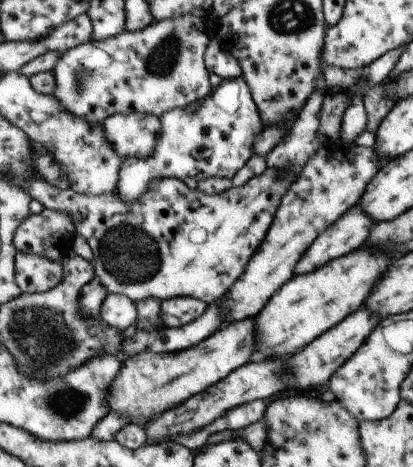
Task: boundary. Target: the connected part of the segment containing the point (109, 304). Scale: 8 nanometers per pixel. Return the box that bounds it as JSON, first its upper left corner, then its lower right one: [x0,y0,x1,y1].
[99,293,135,332]

